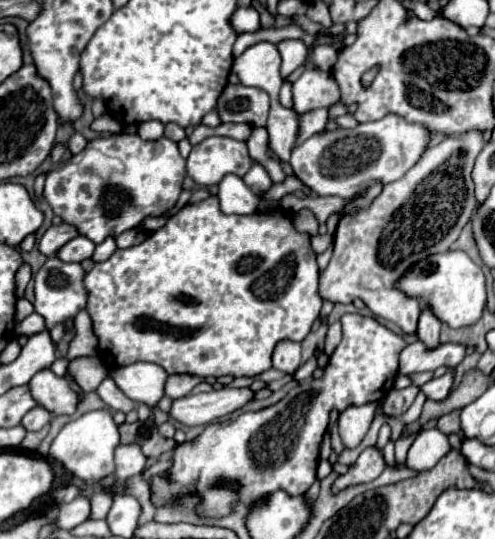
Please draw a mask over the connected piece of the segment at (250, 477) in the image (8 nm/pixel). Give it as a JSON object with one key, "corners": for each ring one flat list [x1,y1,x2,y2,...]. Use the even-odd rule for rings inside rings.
{"corners":[[347,313,341,317,341,325,343,325,343,339,339,347,335,349,335,353,329,357,325,375,321,379,313,379,311,383,301,383,293,387,283,401,263,411,241,413,239,419,211,423,195,439,179,443,173,451,171,469,161,475,155,475,149,483,153,487,153,503,175,503,177,499,185,497,181,495,185,487,193,487,193,491,197,491,197,497,199,497,197,511,201,511,205,519,217,519,217,517,231,515,239,501,243,501,247,507,253,507,253,503,261,503,261,499,267,499,269,495,273,495,273,491,287,491,289,495,303,495,311,487,311,483,317,479,319,445,327,429,331,409,343,411,349,405,381,401,393,387,393,381,399,371,399,353,407,345,401,335,389,331,385,325,377,323,373,317,365,317,359,313],[213,479,233,479,233,483,241,483,241,487,237,487,237,491,225,491,225,487,209,487]]}

